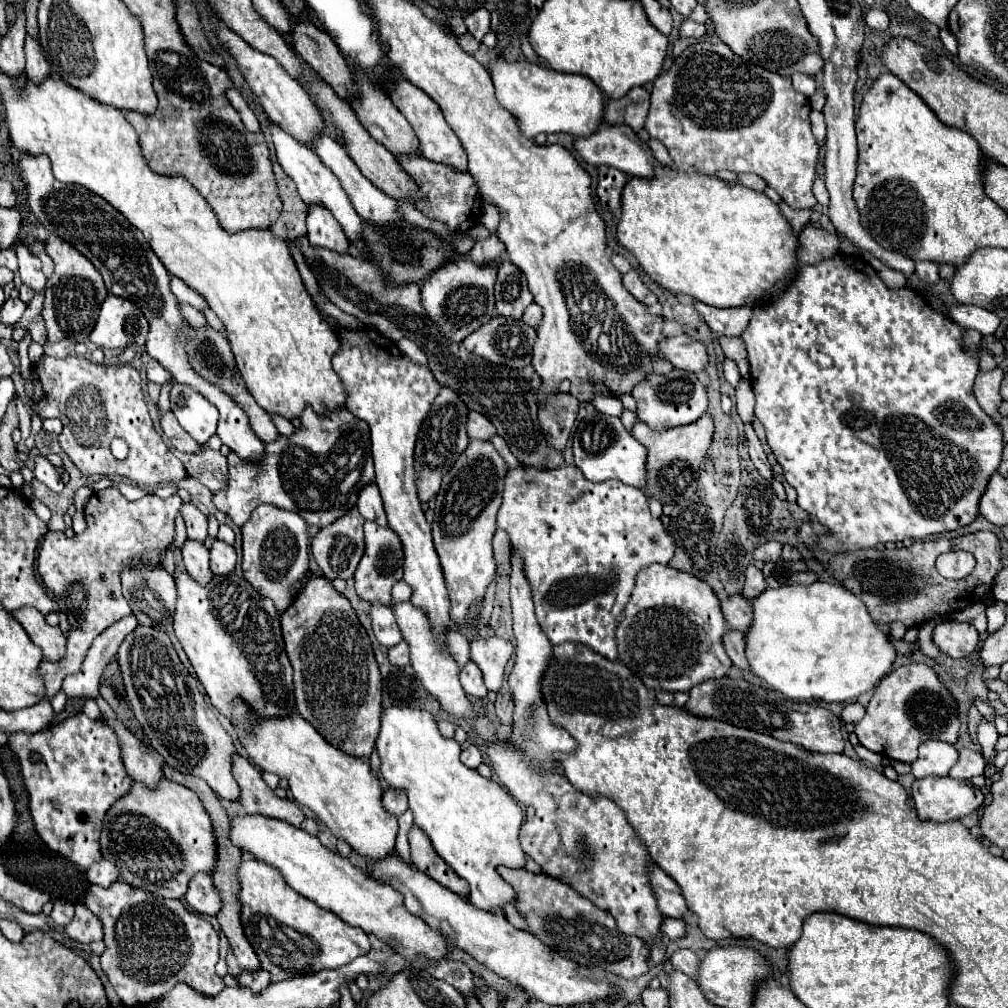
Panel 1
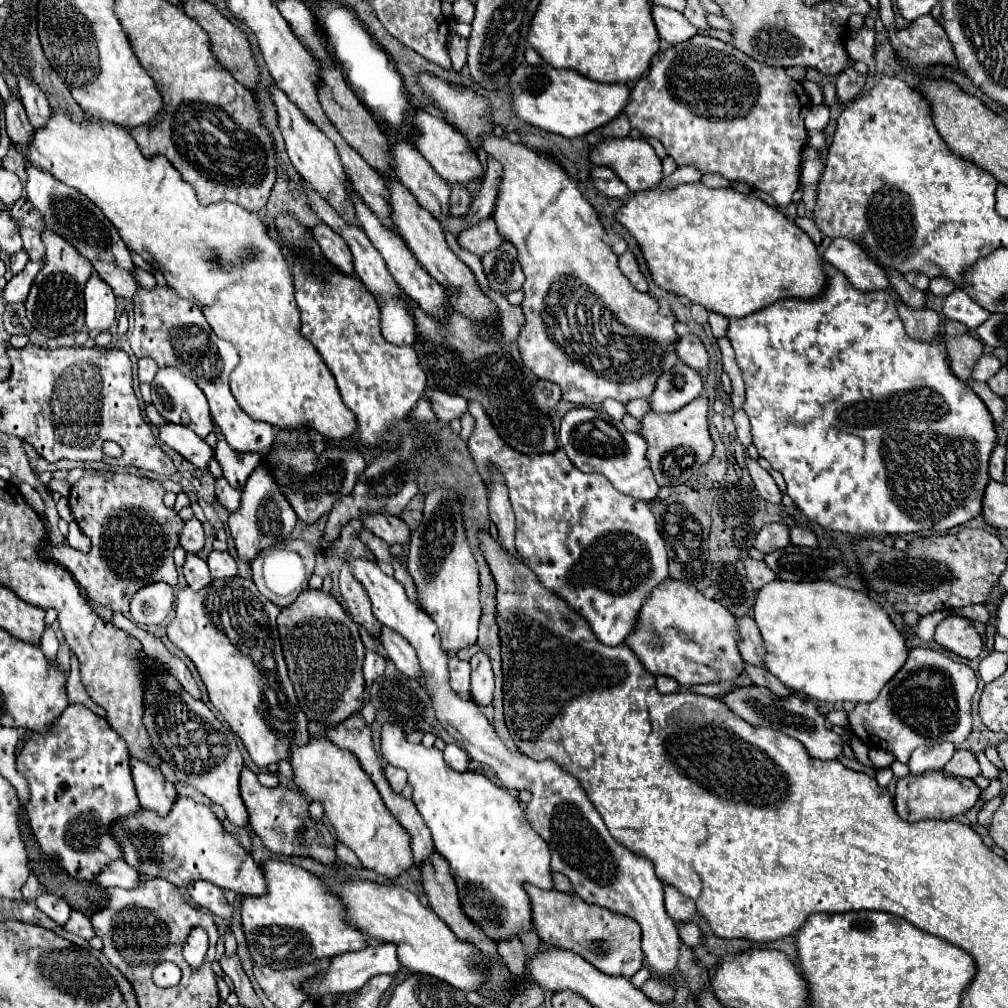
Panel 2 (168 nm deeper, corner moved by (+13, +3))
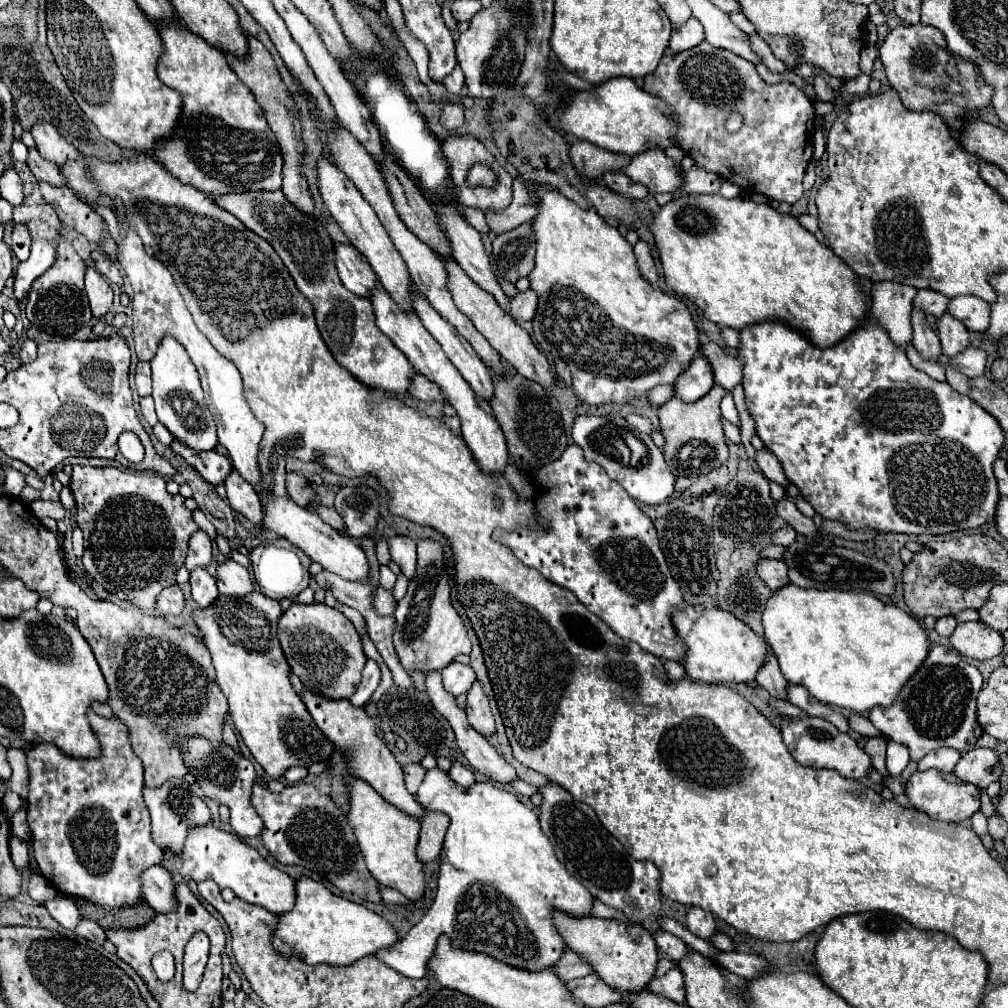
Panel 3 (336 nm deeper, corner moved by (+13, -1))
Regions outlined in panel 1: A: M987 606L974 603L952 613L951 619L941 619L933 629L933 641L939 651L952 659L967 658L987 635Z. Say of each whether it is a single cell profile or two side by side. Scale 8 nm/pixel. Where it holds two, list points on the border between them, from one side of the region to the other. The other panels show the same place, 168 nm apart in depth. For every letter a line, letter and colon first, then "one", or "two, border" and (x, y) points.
A: two, border (951, 619), (968, 622), (981, 638)

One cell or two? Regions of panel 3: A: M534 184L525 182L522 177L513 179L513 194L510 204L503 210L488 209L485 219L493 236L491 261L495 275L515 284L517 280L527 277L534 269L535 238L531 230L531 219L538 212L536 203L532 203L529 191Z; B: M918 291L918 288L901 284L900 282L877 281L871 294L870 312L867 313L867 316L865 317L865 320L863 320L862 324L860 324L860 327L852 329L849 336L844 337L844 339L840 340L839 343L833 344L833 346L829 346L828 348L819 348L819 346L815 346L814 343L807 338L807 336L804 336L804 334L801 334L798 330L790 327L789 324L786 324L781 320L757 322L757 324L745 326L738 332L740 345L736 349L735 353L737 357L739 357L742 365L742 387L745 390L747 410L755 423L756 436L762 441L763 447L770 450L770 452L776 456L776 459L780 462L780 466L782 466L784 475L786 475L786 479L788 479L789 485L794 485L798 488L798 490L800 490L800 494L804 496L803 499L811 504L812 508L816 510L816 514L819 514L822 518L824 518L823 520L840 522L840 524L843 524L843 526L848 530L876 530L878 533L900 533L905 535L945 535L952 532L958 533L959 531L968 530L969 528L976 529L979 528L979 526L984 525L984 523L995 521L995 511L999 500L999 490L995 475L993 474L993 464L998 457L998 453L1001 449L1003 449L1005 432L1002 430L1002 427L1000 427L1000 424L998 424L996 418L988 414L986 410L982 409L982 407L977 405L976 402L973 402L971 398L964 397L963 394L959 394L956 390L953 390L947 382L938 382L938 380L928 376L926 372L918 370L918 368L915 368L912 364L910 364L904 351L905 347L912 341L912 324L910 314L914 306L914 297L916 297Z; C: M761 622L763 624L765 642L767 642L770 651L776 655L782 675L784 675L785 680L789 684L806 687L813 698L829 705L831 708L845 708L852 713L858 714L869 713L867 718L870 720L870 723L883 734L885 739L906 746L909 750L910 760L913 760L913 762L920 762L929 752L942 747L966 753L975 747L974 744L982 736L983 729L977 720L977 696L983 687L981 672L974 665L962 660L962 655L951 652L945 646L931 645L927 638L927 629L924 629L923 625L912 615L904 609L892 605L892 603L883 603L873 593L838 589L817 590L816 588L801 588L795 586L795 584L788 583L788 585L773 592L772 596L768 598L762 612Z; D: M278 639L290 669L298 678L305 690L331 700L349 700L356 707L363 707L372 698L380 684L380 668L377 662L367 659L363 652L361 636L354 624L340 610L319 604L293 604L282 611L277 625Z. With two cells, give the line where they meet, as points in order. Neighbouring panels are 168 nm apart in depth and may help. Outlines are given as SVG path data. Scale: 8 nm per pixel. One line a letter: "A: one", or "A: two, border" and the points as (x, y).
A: two, border (530, 221), (525, 221), (512, 229), (493, 236)
B: two, border (870, 311), (887, 332), (888, 336), (904, 349)
C: two, border (931, 645), (924, 660), (898, 691), (891, 703), (887, 706), (875, 706), (868, 712)
D: two, border (367, 659), (359, 681), (349, 699)

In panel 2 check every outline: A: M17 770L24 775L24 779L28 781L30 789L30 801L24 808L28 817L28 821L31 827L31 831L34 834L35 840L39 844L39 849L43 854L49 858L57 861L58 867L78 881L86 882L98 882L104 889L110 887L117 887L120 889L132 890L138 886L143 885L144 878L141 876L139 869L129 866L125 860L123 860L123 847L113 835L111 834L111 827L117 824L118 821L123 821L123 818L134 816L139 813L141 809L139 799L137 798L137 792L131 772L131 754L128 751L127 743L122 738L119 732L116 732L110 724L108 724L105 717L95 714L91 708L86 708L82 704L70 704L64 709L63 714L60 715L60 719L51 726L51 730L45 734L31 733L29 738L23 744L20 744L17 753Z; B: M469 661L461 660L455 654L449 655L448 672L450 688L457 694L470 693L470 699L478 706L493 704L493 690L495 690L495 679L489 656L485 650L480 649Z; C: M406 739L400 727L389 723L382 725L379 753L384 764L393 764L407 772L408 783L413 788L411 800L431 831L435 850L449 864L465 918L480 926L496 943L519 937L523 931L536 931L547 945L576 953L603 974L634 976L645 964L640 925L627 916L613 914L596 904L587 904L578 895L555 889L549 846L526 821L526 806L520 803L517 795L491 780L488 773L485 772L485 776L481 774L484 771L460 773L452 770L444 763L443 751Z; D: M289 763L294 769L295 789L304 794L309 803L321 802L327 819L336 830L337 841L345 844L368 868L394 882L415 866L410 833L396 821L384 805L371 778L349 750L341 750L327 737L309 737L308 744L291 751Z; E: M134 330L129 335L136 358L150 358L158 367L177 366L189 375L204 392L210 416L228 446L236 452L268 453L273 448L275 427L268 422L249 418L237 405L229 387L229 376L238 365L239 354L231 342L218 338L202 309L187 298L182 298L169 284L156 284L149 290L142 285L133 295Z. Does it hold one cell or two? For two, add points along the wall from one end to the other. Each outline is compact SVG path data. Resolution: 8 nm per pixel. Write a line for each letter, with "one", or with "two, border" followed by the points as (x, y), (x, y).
A: two, border (122, 859), (119, 858), (110, 862), (94, 877), (95, 880)
B: two, border (469, 660), (470, 676), (469, 691)
C: two, border (554, 889), (544, 889), (532, 884), (527, 884), (524, 887), (530, 899), (534, 930)
D: one
E: one

